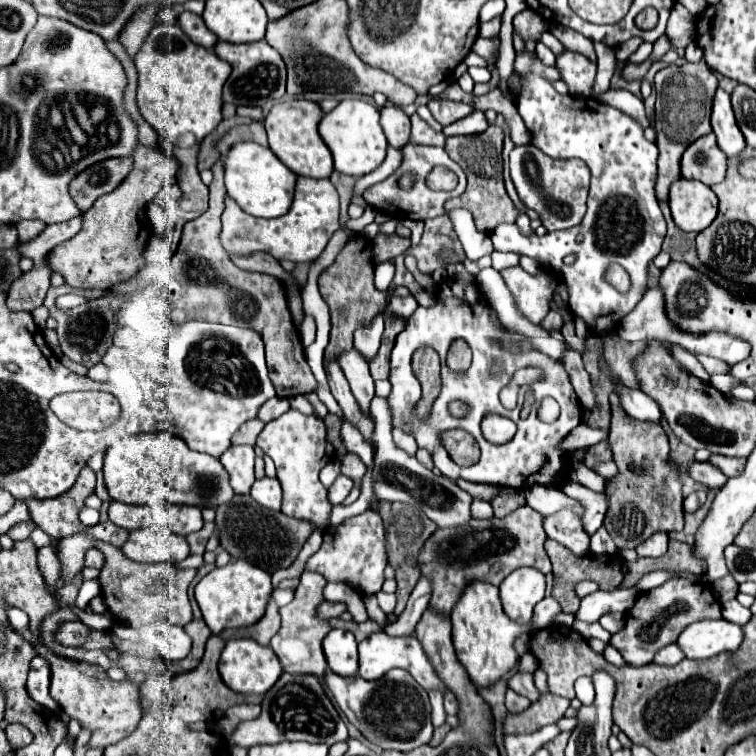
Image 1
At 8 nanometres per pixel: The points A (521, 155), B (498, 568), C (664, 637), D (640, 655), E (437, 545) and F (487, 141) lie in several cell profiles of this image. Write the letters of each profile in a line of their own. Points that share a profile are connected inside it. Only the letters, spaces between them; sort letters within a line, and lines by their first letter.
A
B E
C D
F

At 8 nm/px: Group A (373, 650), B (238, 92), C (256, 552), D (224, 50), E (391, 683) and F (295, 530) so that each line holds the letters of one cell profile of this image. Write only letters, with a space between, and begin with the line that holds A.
A
B D
C F
E

